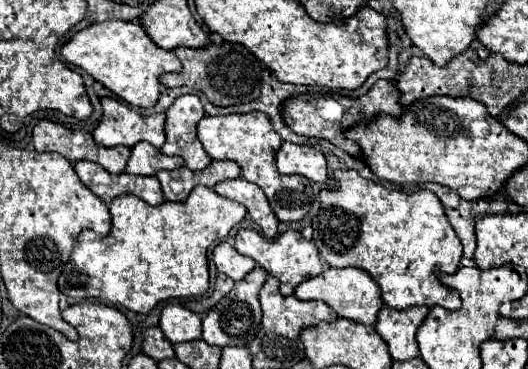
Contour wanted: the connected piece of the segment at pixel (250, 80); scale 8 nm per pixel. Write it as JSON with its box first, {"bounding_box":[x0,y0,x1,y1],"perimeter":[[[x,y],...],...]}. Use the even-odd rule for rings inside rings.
{"bounding_box":[160,45,264,107],"perimeter":[[[210,45],[208,49],[174,49],[182,61],[182,71],[166,73],[160,83],[166,87],[194,87],[202,91],[214,105],[230,107],[260,97],[264,65],[244,45]]]}

